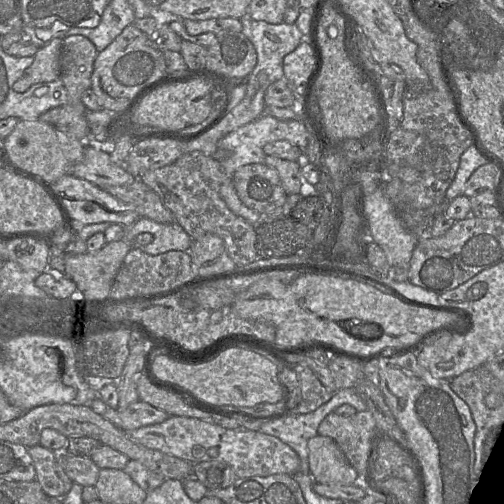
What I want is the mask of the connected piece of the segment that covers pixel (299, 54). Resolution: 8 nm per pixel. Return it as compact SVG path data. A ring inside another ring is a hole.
M307 39L283 59L284 79L298 98L304 91L314 63L313 48Z

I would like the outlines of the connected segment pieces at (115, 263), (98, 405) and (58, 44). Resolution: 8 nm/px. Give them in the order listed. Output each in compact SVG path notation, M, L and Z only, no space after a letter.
M121 239L106 243L96 252L67 254L65 276L76 284L78 297L92 304L107 302L114 278L129 250L130 245Z
M100 398L94 399L90 407L123 431L131 431L143 426L158 424L170 417L165 411L139 400L126 409L112 409Z
M57 38L40 48L34 55L34 61L31 66L14 83L14 90L18 93L23 93L34 84L60 79L62 44L63 39Z

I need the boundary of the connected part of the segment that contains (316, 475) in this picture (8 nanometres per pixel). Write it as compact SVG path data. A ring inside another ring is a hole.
M316 435L309 439L308 462L315 483L340 485L359 483L357 471L350 465L337 443L328 436Z

